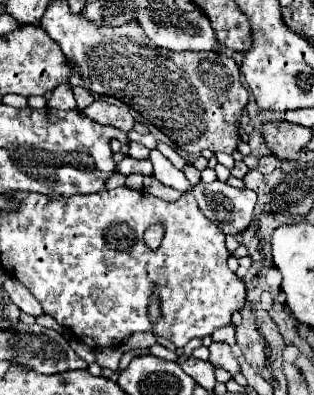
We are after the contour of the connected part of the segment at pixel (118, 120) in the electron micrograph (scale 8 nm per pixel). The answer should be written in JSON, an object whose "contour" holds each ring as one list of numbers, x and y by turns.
{"contour":[[96,100,92,102,88,108,84,110,78,110,82,116,88,116,100,124,106,124,106,126,116,126,124,132,132,130,134,126,134,118,128,114,128,110,120,108,120,106,114,106,114,104,108,104,104,100]]}

